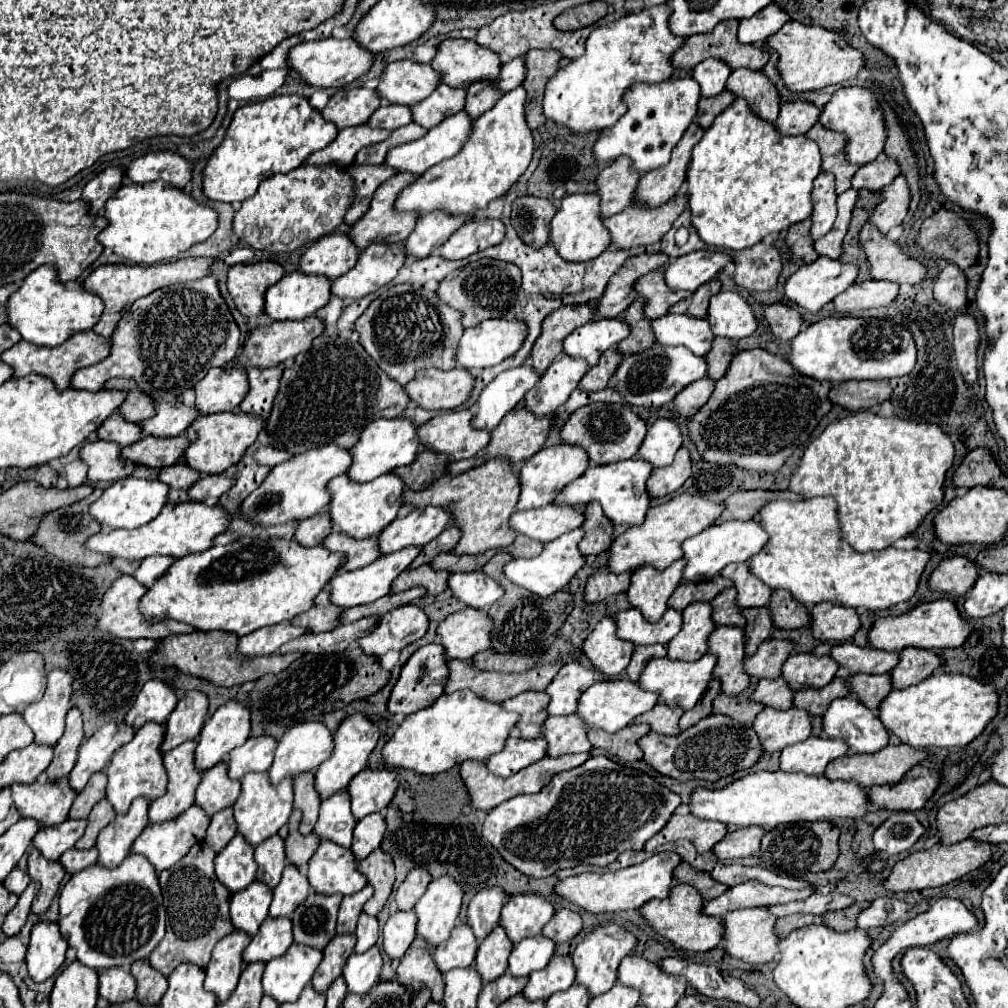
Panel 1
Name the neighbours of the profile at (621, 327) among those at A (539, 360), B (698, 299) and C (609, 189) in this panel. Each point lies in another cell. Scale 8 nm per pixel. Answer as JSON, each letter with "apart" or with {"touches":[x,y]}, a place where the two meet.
{"A":{"touches":[574,330]},"B":"apart","C":"apart"}

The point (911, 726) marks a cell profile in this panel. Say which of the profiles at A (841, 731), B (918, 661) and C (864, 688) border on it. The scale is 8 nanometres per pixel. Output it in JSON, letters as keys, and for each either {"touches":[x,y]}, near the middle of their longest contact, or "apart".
{"A":{"touches":[882,722]},"B":{"touches":[915,683]},"C":{"touches":[882,701]}}

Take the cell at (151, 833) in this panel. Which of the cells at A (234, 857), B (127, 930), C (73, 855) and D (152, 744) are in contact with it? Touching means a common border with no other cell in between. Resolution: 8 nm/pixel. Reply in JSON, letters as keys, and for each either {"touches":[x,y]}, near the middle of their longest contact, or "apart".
{"A":"apart","B":{"touches":[147,860]},"C":"apart","D":"apart"}

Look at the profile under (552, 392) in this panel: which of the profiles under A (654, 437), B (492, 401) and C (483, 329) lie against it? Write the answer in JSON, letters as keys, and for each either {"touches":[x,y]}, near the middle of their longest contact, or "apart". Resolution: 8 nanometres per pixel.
{"A":"apart","B":{"touches":[531,387]},"C":"apart"}

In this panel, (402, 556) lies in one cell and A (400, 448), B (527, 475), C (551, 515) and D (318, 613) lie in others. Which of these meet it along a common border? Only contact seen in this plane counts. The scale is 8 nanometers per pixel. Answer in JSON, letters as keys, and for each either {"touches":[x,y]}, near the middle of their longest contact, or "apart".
{"A":"apart","B":"apart","C":"apart","D":{"touches":[334,603]}}

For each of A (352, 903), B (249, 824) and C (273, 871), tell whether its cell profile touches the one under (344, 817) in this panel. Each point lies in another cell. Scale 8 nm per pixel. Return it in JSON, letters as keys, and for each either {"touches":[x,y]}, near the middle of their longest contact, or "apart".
{"A":"apart","B":"apart","C":"apart"}

